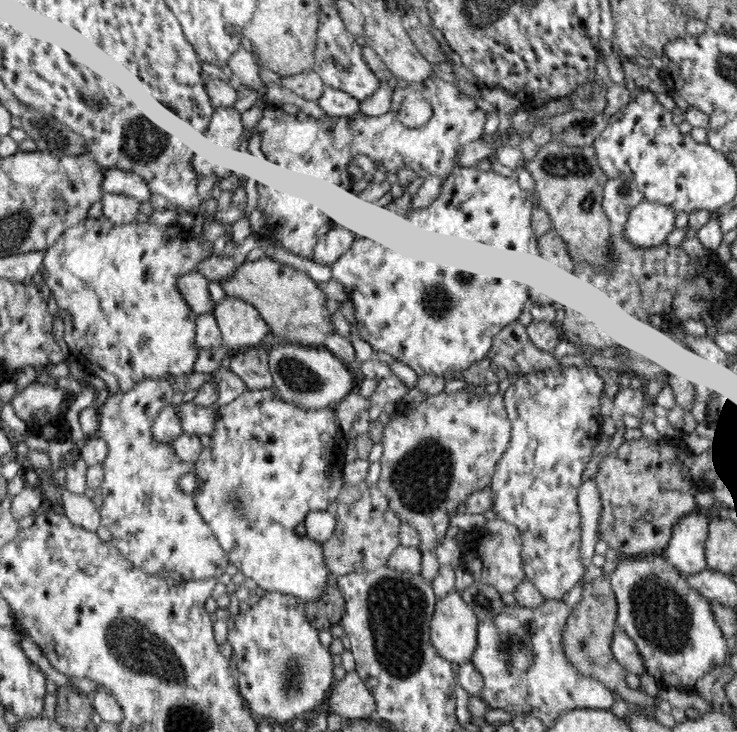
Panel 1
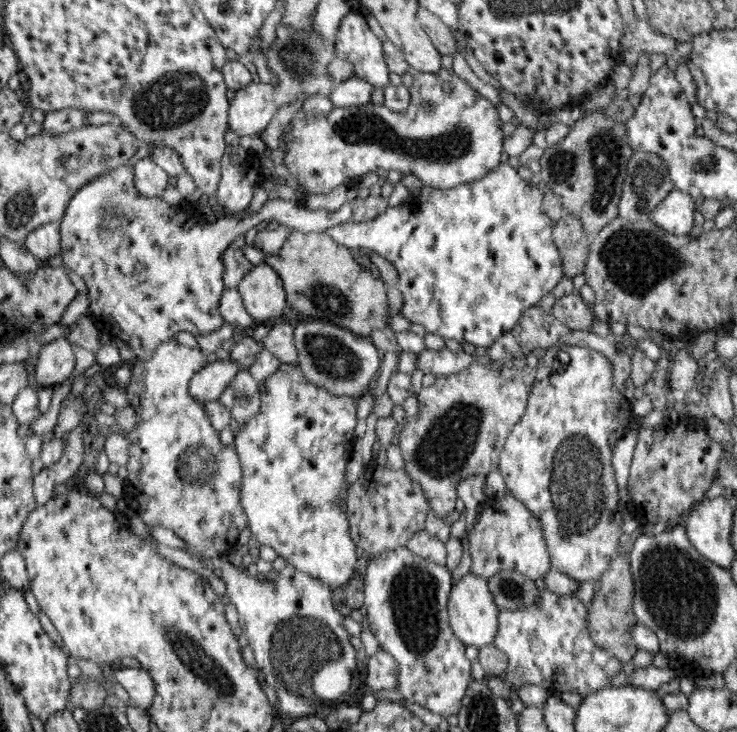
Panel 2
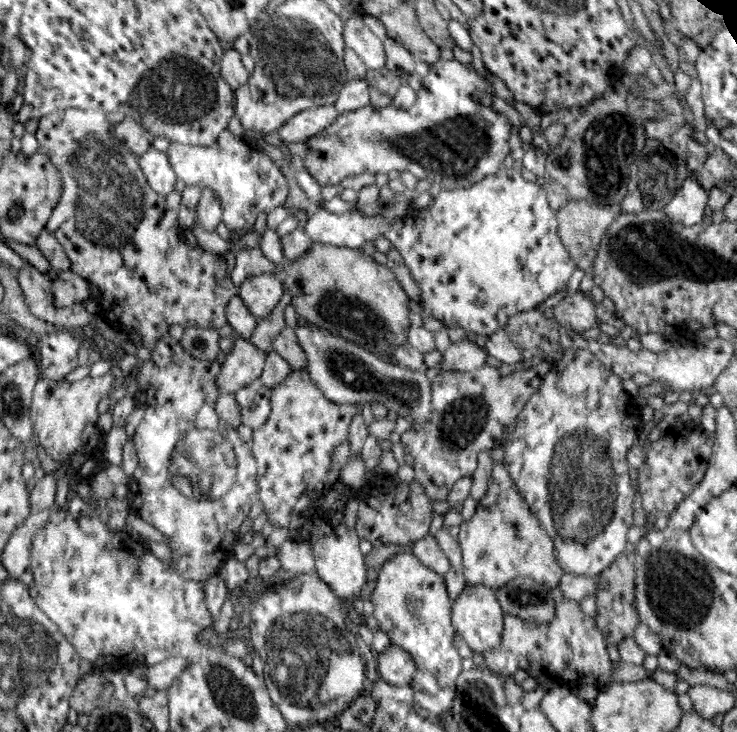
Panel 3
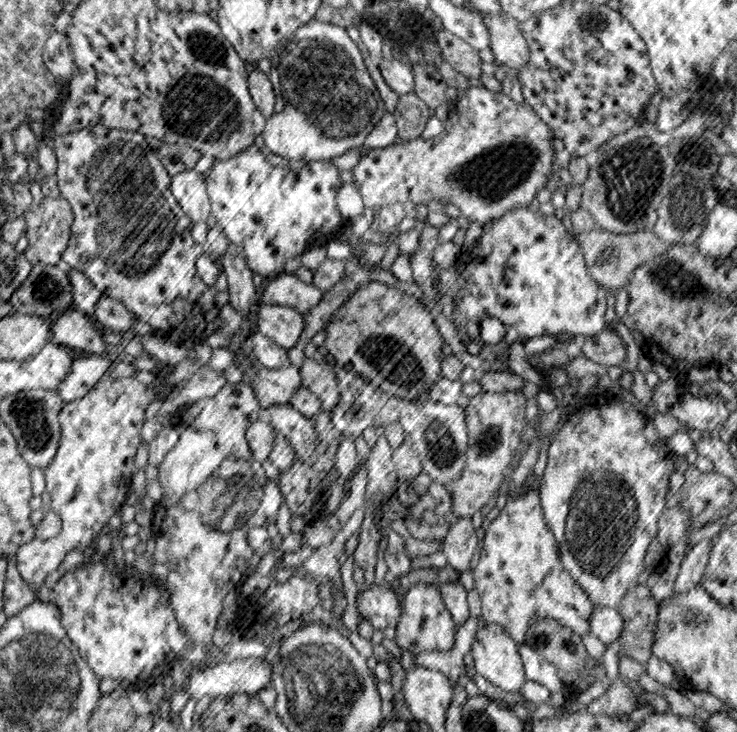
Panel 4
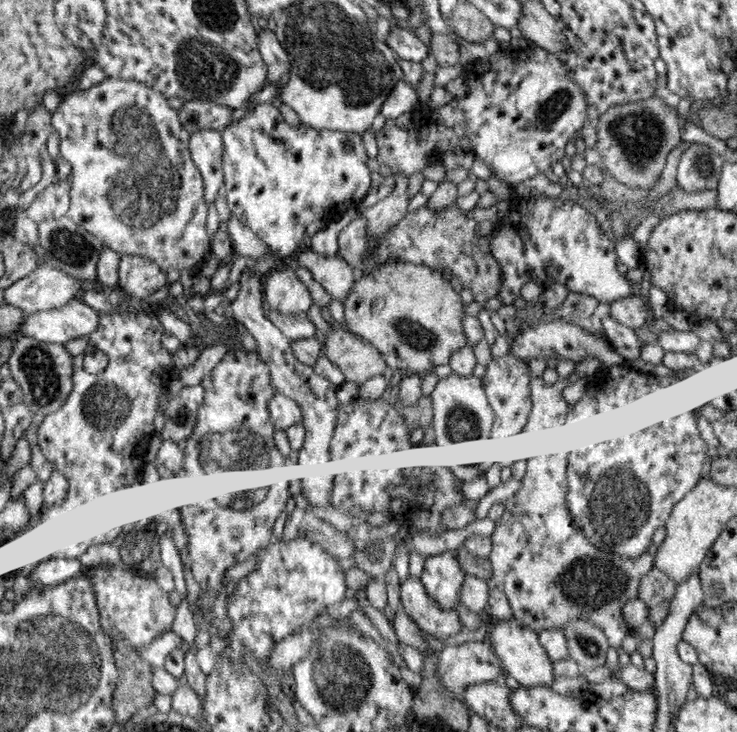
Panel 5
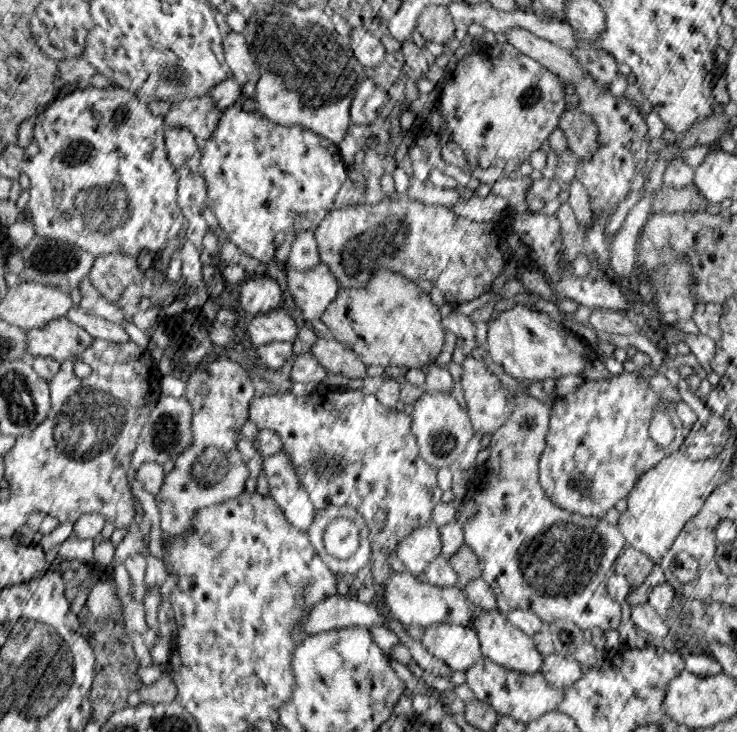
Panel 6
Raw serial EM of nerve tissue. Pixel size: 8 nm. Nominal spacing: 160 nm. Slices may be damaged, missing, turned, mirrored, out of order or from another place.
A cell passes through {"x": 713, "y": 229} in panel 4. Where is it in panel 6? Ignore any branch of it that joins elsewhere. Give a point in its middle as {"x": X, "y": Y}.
{"x": 723, "y": 175}

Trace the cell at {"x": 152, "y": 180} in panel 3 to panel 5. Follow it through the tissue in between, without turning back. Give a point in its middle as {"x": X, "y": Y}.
{"x": 207, "y": 146}

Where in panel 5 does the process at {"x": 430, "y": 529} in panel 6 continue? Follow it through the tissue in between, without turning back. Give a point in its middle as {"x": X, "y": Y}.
{"x": 443, "y": 577}

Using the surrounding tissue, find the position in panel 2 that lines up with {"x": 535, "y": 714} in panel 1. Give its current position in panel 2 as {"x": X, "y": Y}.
{"x": 548, "y": 695}

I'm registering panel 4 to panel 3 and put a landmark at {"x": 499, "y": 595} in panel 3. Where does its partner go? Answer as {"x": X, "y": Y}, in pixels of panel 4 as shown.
{"x": 514, "y": 628}

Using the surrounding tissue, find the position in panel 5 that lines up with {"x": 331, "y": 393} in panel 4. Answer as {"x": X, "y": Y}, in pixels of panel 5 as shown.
{"x": 342, "y": 362}

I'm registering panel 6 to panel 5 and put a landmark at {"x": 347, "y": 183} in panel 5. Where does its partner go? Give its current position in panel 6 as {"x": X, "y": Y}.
{"x": 313, "y": 186}

